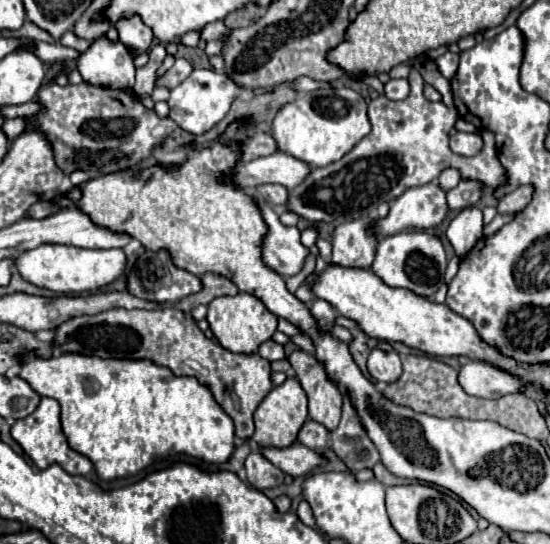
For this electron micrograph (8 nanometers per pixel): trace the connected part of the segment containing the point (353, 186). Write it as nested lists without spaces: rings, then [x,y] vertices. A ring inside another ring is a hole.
[[[411,70],[409,82],[409,98],[395,102],[387,96],[379,96],[369,102],[369,120],[373,130],[349,154],[345,154],[345,158],[323,168],[313,168],[303,184],[289,190],[287,208],[291,212],[307,218],[313,224],[341,224],[375,216],[375,210],[381,204],[399,198],[407,188],[433,182],[445,168],[457,168],[465,178],[477,178],[493,190],[509,182],[509,176],[497,158],[495,134],[485,130],[485,148],[479,152],[479,156],[465,158],[453,154],[447,144],[449,133],[459,118],[456,109],[445,106],[443,102],[427,100],[423,96],[425,82],[417,70]]]

